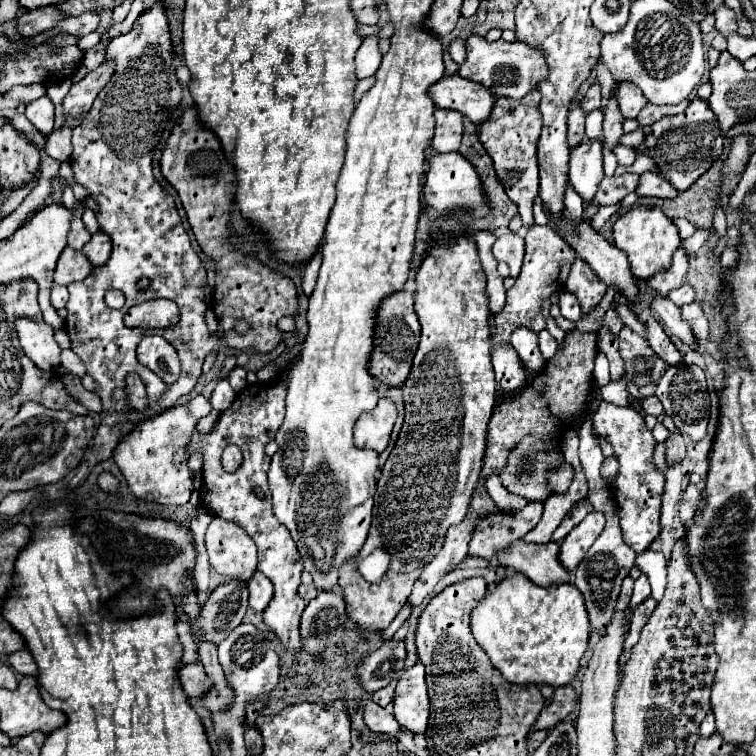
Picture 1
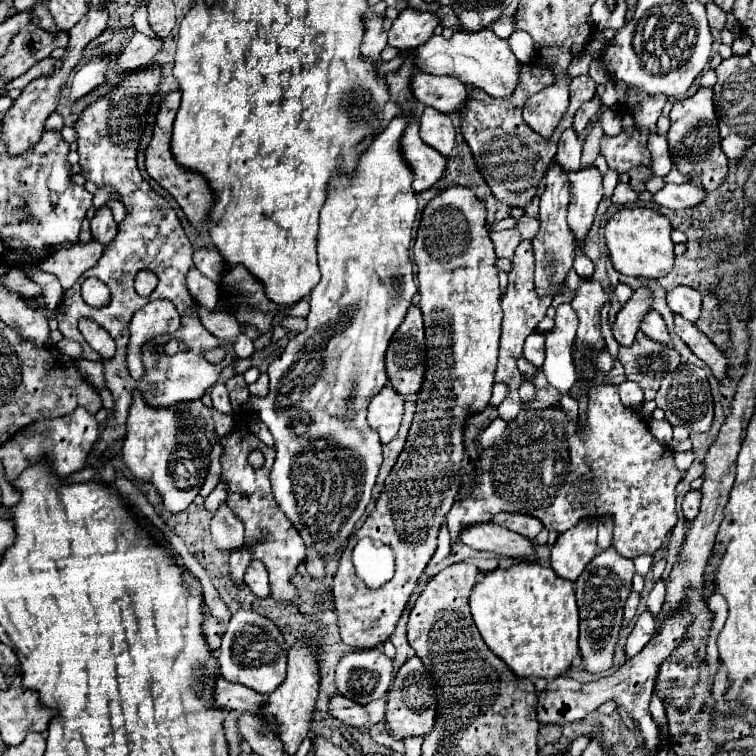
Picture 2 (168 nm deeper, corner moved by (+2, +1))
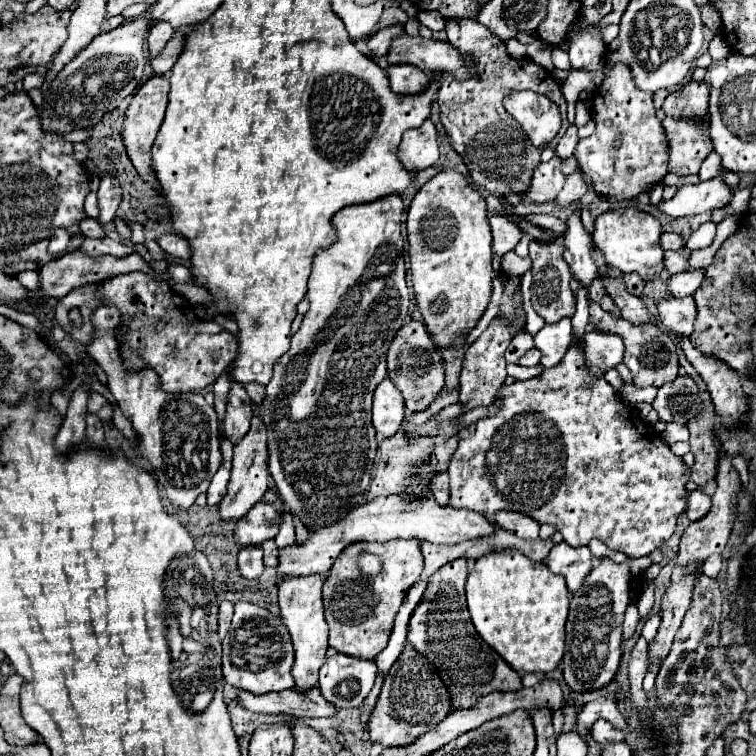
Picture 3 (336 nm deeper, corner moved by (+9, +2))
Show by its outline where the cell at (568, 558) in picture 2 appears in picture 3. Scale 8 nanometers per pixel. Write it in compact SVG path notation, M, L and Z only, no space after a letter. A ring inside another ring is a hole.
M564 541L550 549L546 565L550 567L550 571L566 577L570 591L578 591L578 587L582 587L584 577L594 567L592 553L588 547L570 547Z

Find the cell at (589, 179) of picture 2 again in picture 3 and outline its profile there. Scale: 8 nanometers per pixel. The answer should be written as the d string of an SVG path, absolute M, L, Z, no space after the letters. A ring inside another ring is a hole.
M576 209L566 219L566 233L564 233L564 259L570 265L572 275L580 281L580 285L588 287L594 277L598 277L598 269L590 257L594 249L592 235L584 229L580 221L580 211Z

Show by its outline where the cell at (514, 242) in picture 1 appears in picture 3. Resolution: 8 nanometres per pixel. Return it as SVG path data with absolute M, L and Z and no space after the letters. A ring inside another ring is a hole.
M492 215L490 225L492 225L492 237L494 237L492 249L496 255L504 255L506 251L514 249L522 237L522 229L506 215Z

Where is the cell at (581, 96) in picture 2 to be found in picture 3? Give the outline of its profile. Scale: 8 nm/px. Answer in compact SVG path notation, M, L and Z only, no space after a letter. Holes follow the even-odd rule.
M450 19L446 23L448 41L462 53L472 53L476 57L478 73L472 79L456 81L446 75L438 89L440 121L450 135L454 151L464 159L474 183L498 197L506 193L524 193L530 187L534 169L540 163L540 153L544 147L534 147L526 133L518 127L518 121L504 109L502 99L518 89L550 87L556 93L556 101L562 105L562 119L566 119L566 99L562 95L560 83L554 81L550 71L540 67L530 59L514 59L504 51L504 41L494 37L484 25L472 19Z

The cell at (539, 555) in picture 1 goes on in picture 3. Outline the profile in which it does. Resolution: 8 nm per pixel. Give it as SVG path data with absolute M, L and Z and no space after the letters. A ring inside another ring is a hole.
M390 495L378 497L366 505L356 507L330 527L322 527L310 535L310 539L302 545L290 545L280 551L278 565L278 583L284 575L312 575L312 573L328 573L338 553L354 543L354 541L390 541L390 539L420 539L430 543L446 543L456 545L468 539L480 539L494 535L494 523L486 517L470 511L470 509L452 509L440 507L434 499L418 499L414 495Z

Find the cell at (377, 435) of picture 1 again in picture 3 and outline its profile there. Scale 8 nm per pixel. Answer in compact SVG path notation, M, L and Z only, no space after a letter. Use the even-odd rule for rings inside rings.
M386 377L374 391L372 425L382 437L392 437L404 419L404 399L394 383Z

